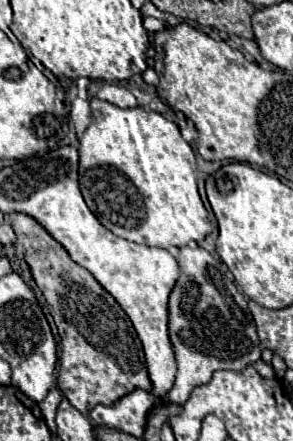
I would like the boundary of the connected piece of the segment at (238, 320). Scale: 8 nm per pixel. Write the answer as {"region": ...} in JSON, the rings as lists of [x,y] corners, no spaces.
{"region":[[[180,248],[180,278],[170,294],[170,340],[174,344],[178,374],[164,402],[184,404],[196,386],[210,382],[216,370],[244,370],[260,358],[256,326],[248,310],[248,300],[236,286],[224,286],[216,260],[204,248]]]}

